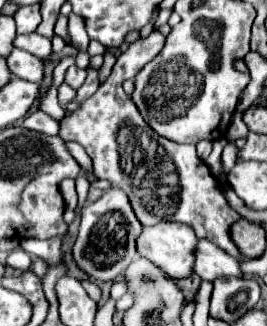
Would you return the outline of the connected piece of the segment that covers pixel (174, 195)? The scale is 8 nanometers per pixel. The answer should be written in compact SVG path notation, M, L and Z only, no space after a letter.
M153 30L147 38L133 42L117 58L109 78L99 90L87 98L79 110L65 112L61 120L61 138L79 142L93 160L93 172L101 180L109 180L113 186L127 192L131 206L143 226L157 224L159 220L175 220L191 226L199 238L205 238L225 250L227 254L245 260L231 236L229 226L241 216L229 206L223 196L223 188L217 178L211 176L209 166L197 156L193 144L177 144L153 132L141 118L133 100L123 92L121 84L133 78L157 52L161 52L165 36Z

